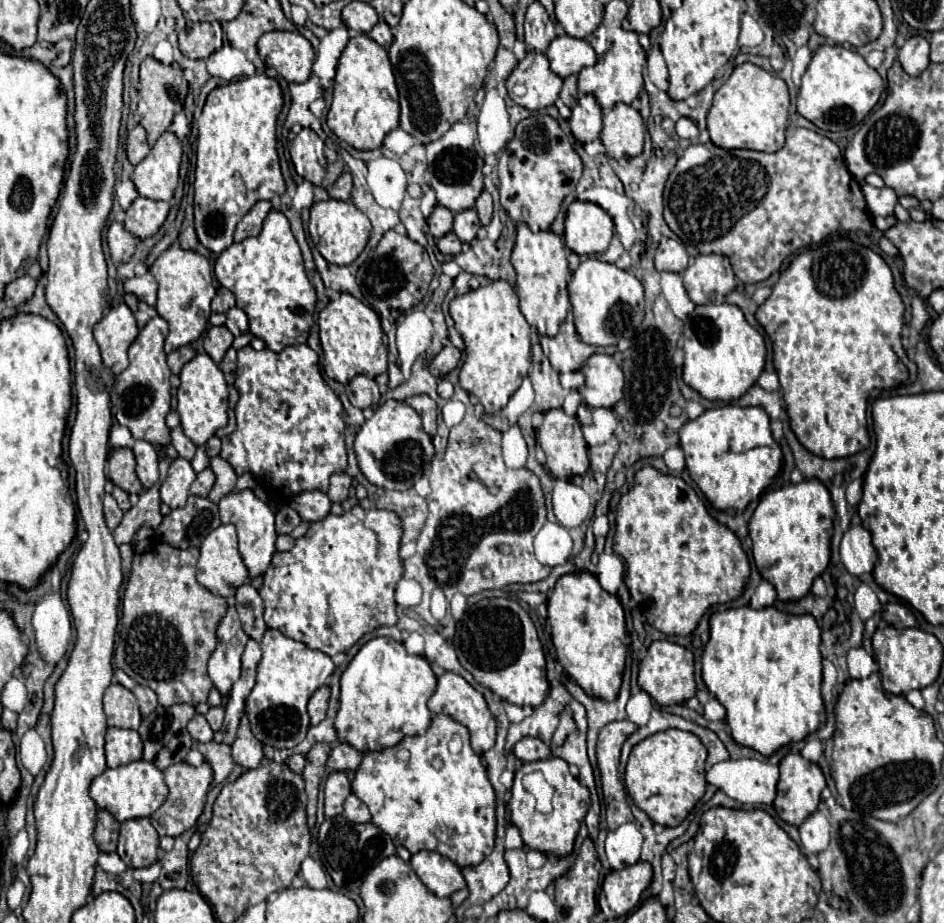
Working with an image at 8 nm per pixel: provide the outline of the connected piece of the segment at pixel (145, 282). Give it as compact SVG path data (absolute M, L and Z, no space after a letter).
M144 273L142 277L132 277L124 283L124 289L128 293L134 293L138 299L142 299L148 305L156 305L158 297L158 283L150 273Z

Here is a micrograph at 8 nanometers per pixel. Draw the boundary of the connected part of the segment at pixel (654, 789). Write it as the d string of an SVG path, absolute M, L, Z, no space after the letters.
M666 729L634 745L626 765L624 783L632 801L640 805L640 809L644 809L644 813L648 813L648 817L652 817L654 823L660 823L664 827L676 827L688 817L692 807L704 795L706 789L704 763L706 747L694 733Z

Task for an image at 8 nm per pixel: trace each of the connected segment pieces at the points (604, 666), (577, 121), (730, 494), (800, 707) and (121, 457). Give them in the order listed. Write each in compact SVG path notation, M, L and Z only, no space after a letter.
M578 571L578 573L562 575L562 577L556 581L552 593L548 593L548 621L550 621L550 625L552 625L552 643L554 643L554 649L556 649L556 657L558 657L558 661L562 663L564 671L566 671L588 695L600 697L600 699L606 699L606 701L616 699L616 695L618 695L618 691L620 691L620 683L622 683L622 673L624 673L624 665L626 665L628 651L627 646L624 645L624 641L626 641L625 613L622 605L620 605L620 601L618 601L618 597L616 597L616 595L610 595L608 591L604 591L604 589L600 587L598 579L596 579L590 571Z
M582 95L572 109L570 117L570 129L576 141L588 143L596 137L600 137L602 131L602 115L600 115L600 105L596 97L592 95Z
M726 405L718 409L708 409L698 419L688 421L680 429L680 447L684 449L686 469L692 481L700 487L700 491L718 511L728 511L728 509L744 511L752 499L760 497L772 485L774 477L782 467L782 451L772 437L770 417L762 407Z
M774 607L714 613L710 641L702 655L702 679L724 705L732 739L764 757L788 743L806 739L826 721L820 695L820 627L812 615L788 615Z
M114 449L108 457L108 477L112 483L120 489L124 489L130 495L140 495L146 489L140 485L140 479L136 477L136 461L134 453L130 449Z

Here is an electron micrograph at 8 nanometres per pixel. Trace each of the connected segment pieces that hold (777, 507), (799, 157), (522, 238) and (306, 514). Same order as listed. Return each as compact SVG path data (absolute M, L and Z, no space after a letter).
M812 479L812 481L802 481L798 485L788 485L776 491L766 493L752 519L748 525L750 531L750 539L752 539L752 555L754 555L754 563L758 567L758 571L762 573L762 577L774 585L776 593L778 593L778 601L788 603L788 601L800 601L812 587L812 581L816 577L820 577L824 573L824 569L830 563L830 533L828 527L832 527L834 521L834 503L830 499L828 489Z
M790 127L786 131L786 145L776 153L750 149L726 151L714 143L690 145L666 181L664 219L684 243L694 245L700 253L726 255L736 277L744 283L768 279L780 271L790 255L818 245L832 233L872 231L872 217L864 193L860 183L848 173L840 147L828 137L804 127Z
M528 223L516 225L516 243L510 257L516 269L516 295L520 299L520 311L526 321L538 329L540 335L556 335L560 323L566 319L570 309L568 297L568 257L564 247L564 237L552 233L550 229L534 233Z
M306 491L306 493L300 493L300 495L294 497L294 501L290 505L308 523L322 521L330 513L330 499L322 491Z

